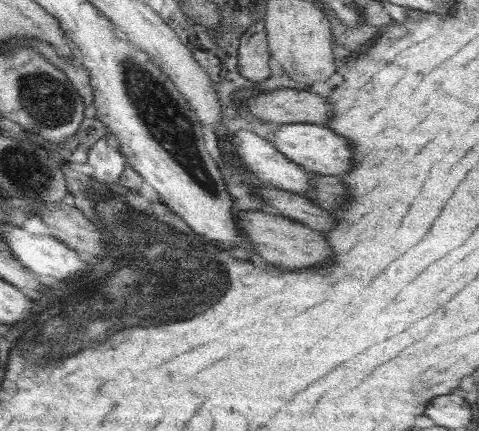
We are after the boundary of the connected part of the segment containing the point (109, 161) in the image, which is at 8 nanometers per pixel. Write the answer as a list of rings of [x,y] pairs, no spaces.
[[[105,136],[95,141],[88,150],[86,165],[91,166],[93,173],[89,178],[96,185],[107,187],[117,182],[126,160],[118,149],[107,144]]]

